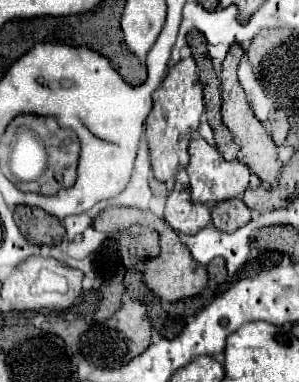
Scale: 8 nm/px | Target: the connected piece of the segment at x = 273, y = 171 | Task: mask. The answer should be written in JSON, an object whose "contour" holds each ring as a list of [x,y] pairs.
{"contour":[[[233,44],[223,60],[223,70],[221,70],[221,98],[223,98],[223,124],[231,130],[231,134],[235,136],[235,140],[239,142],[241,146],[241,160],[249,166],[251,172],[255,172],[261,182],[265,184],[273,184],[277,180],[277,174],[279,174],[279,168],[283,166],[283,162],[279,160],[277,156],[277,146],[273,142],[273,138],[269,136],[265,124],[255,116],[251,104],[247,102],[247,96],[237,80],[237,66],[239,66],[239,60],[241,56],[245,54],[245,50],[241,48],[241,44]]]}

